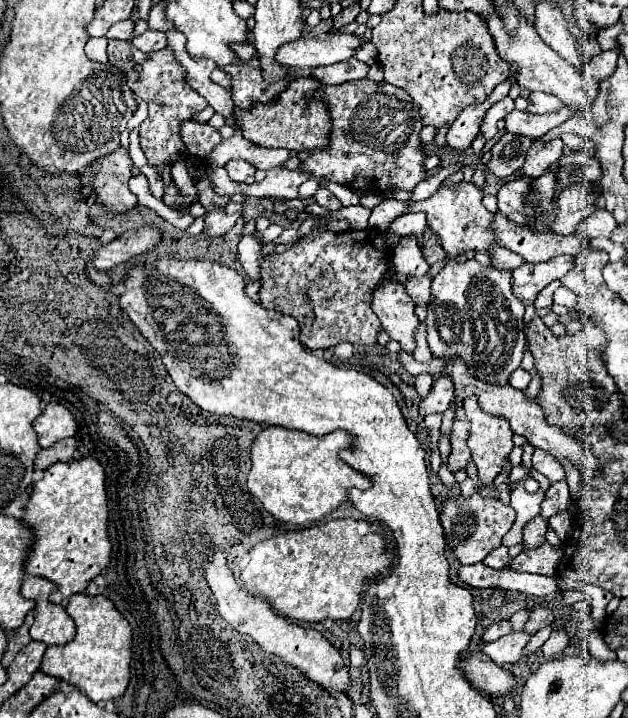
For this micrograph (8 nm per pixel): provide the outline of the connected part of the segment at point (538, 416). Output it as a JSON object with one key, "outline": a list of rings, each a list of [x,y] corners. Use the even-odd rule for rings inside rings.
{"outline":[[[455,360],[453,364],[447,366],[447,370],[443,374],[453,376],[455,382],[455,396],[461,396],[461,392],[465,396],[475,394],[479,398],[481,408],[485,408],[485,412],[491,414],[499,414],[503,418],[509,420],[511,428],[515,434],[525,436],[535,448],[543,448],[547,450],[555,460],[569,460],[581,474],[591,472],[593,476],[601,476],[601,460],[597,460],[597,456],[593,456],[593,452],[589,452],[589,448],[585,448],[585,442],[577,436],[571,436],[567,432],[563,432],[559,426],[551,426],[545,420],[545,412],[541,408],[541,404],[537,404],[537,398],[527,398],[525,390],[513,388],[511,384],[489,384],[485,380],[475,378],[469,370],[467,364],[463,364],[463,360]]]}

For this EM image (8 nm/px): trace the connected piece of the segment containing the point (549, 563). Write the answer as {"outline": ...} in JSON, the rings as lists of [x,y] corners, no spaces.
{"outline":[[[545,542],[535,550],[525,550],[511,560],[511,570],[517,572],[557,572],[557,566],[563,558],[563,550]]]}

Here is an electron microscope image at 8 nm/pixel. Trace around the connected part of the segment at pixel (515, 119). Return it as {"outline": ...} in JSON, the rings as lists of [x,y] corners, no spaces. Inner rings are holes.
{"outline":[[[565,106],[553,114],[531,114],[525,110],[513,110],[505,116],[505,128],[511,134],[529,136],[535,140],[571,116],[573,116],[573,108],[569,108],[569,106]]]}

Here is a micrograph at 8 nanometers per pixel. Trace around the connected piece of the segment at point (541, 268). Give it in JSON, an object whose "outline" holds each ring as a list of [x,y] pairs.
{"outline":[[[557,256],[557,258],[549,260],[549,262],[523,264],[523,266],[519,266],[519,268],[513,270],[513,292],[515,292],[515,296],[525,304],[525,322],[533,320],[533,316],[537,314],[537,312],[535,312],[535,306],[533,306],[537,294],[539,294],[549,282],[559,280],[561,276],[565,276],[573,264],[575,264],[575,258],[573,258],[573,256]]]}

